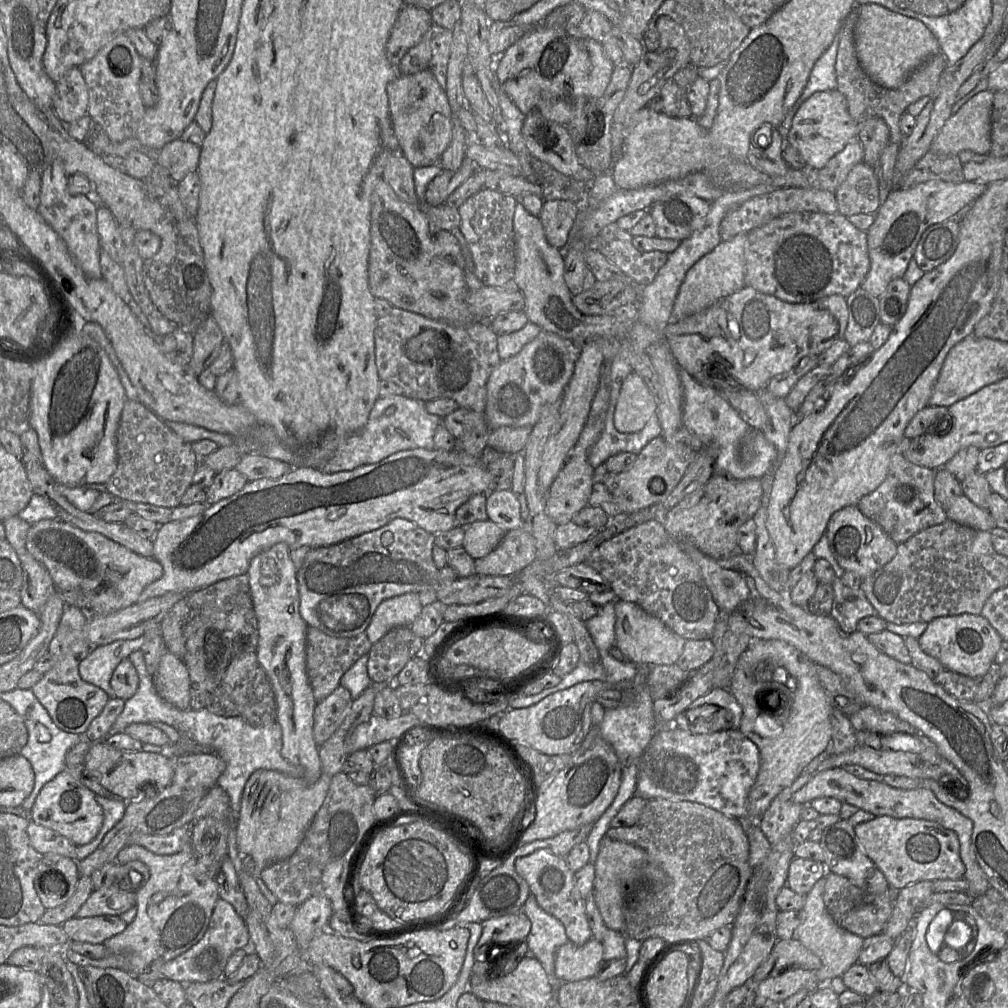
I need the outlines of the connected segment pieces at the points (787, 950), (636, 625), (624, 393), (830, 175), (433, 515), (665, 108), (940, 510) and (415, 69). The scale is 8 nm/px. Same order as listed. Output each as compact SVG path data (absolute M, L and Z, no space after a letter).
M794 938L777 940L767 958L754 973L751 983L758 984L769 977L780 974L788 968L803 968L816 971L821 966L820 958L800 941Z
M616 600L614 612L615 645L629 661L636 665L671 665L676 663L686 641L683 637L635 603Z
M632 371L623 381L617 398L613 422L621 433L642 430L657 412L657 400L643 378Z
M858 139L851 140L839 153L832 157L829 162L819 170L809 170L809 187L795 187L795 188L816 188L821 190L827 190L835 193L837 188L846 179L850 170L857 164L863 162L864 152L861 143Z
M422 448L399 451L381 460L380 462L362 465L351 471L324 473L315 468L296 466L289 473L278 479L259 479L255 481L248 481L241 490L227 498L221 499L213 505L208 505L202 513L194 517L175 520L159 525L155 536L151 540L153 543L153 558L161 564L163 568L163 574L159 579L150 583L144 588L140 595L140 601L163 596L170 592L190 593L197 589L208 587L220 580L244 574L247 572L250 561L254 556L281 542L288 544L290 549L300 546L309 546L310 548L330 546L350 538L357 537L364 533L377 530L396 518L403 518L412 521L420 528L428 531L433 535L436 535L440 532L448 531L452 528L458 527L459 524L455 517L457 509L470 497L476 494L487 494L492 491L493 484L493 476L483 466L481 457L471 457L455 449L445 451L439 449L427 450Z
M693 66L680 69L665 82L647 106L668 116L692 118L688 88L698 76L699 72Z
M904 437L900 448L891 457L888 474L883 483L857 504L863 515L877 523L896 544L901 544L926 528L940 525L947 519L944 507L935 499L934 478L936 470L909 462L904 453L911 441Z
M432 23L421 41L401 59L397 67L398 73L409 75L428 70L446 90L452 39L453 30Z

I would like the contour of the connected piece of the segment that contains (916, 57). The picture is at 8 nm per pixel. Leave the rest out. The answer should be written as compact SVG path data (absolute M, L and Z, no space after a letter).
M875 3L859 6L854 38L864 71L888 89L900 87L927 59L941 52L937 38L924 23Z

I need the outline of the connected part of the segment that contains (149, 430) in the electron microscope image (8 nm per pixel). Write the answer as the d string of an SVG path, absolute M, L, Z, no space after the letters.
M126 400L117 430L117 467L105 483L106 492L117 500L146 503L161 507L181 505L181 498L192 484L193 475L200 462L191 444L171 430L167 424L138 400Z

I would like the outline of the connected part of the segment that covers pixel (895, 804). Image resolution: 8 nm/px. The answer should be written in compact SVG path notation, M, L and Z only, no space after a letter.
M843 767L818 770L810 780L798 791L791 800L794 803L808 805L811 801L821 797L833 797L842 803L856 806L860 810L872 813L875 816L890 816L893 818L916 818L935 821L944 828L957 834L960 845L960 858L965 866L963 879L968 883L967 893L972 897L983 895L989 887L987 877L976 861L971 847L973 822L960 812L941 803L933 792L926 786L921 785L912 790L894 788L883 781L867 780L859 778Z

